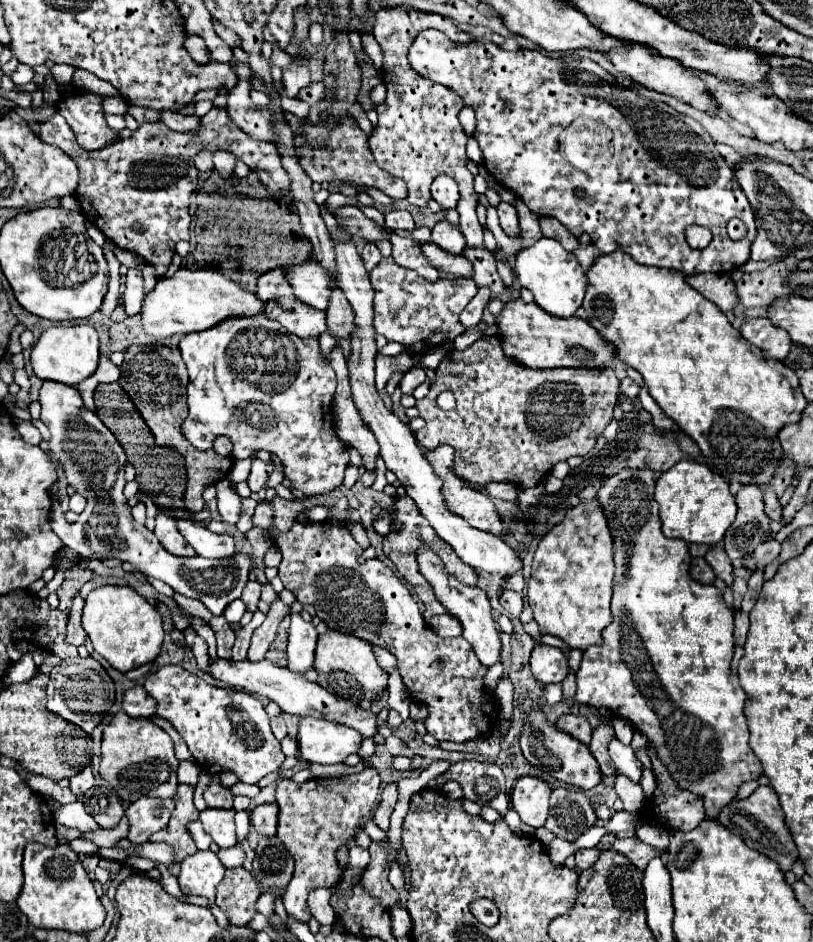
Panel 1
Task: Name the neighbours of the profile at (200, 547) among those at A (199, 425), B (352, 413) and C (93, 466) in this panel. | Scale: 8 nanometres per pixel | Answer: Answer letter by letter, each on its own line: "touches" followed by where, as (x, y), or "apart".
A: apart
B: apart
C: touches (216, 558)

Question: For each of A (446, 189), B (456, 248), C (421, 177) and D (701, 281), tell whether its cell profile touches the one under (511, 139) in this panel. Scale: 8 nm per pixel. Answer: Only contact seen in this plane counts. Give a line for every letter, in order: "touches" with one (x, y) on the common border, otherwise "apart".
A: apart
B: apart
C: touches (418, 72)
D: touches (706, 271)

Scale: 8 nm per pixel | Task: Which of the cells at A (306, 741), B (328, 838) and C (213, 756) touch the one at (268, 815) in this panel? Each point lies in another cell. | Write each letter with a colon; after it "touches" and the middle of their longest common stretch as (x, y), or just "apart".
A: apart
B: touches (276, 817)
C: apart

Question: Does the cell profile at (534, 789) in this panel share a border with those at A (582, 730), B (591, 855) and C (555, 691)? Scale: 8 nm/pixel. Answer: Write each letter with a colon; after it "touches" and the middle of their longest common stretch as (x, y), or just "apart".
A: apart
B: apart
C: apart

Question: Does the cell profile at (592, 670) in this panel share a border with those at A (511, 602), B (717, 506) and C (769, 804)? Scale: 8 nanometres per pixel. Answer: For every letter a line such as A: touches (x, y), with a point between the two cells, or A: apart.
A: apart
B: touches (659, 516)
C: touches (723, 808)

